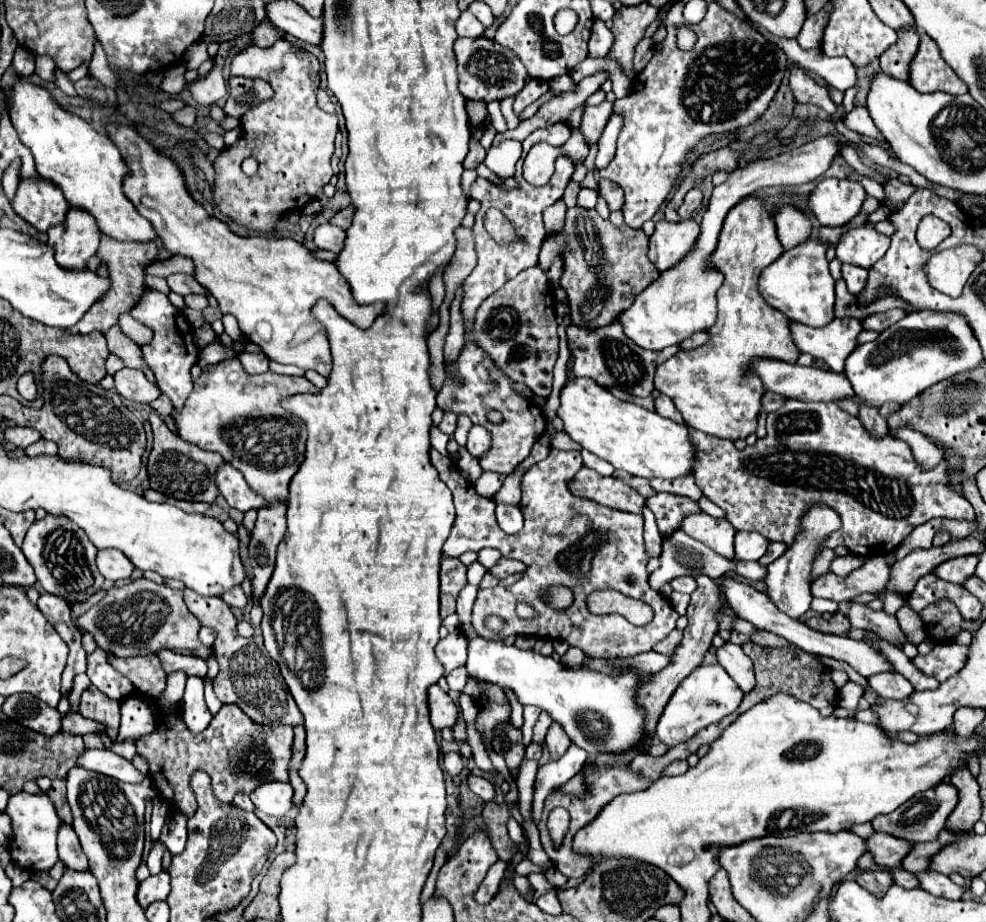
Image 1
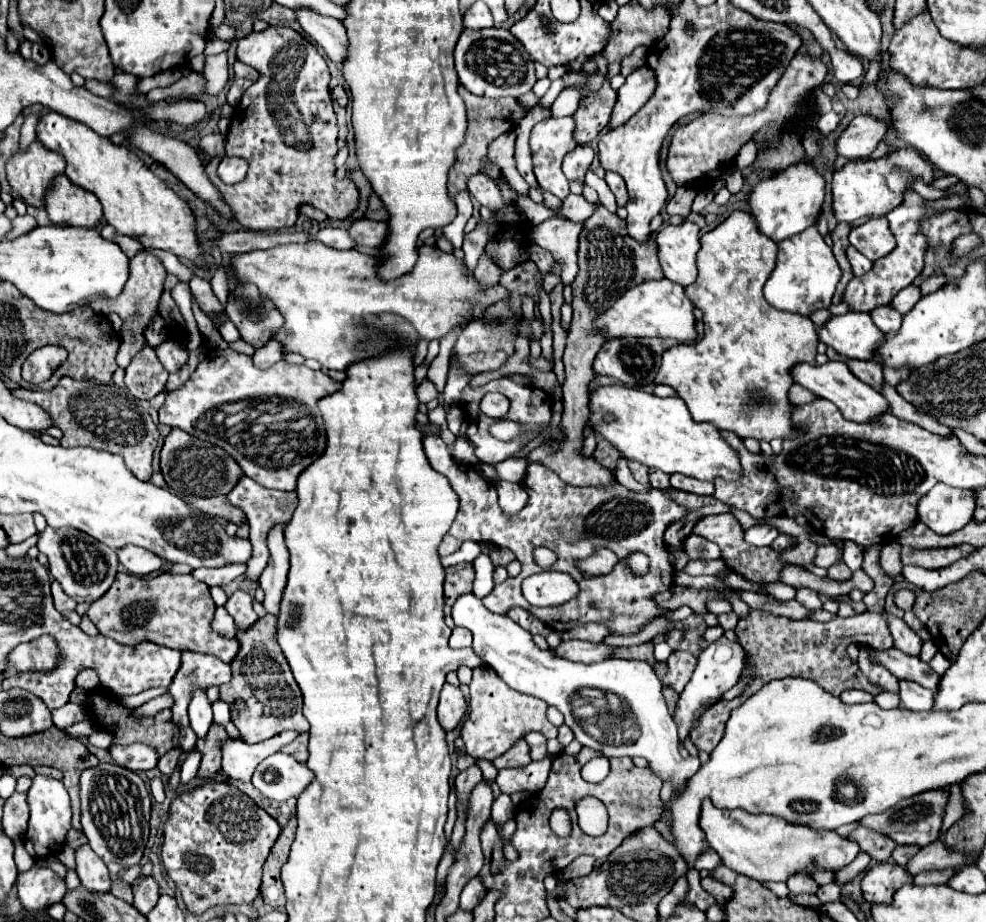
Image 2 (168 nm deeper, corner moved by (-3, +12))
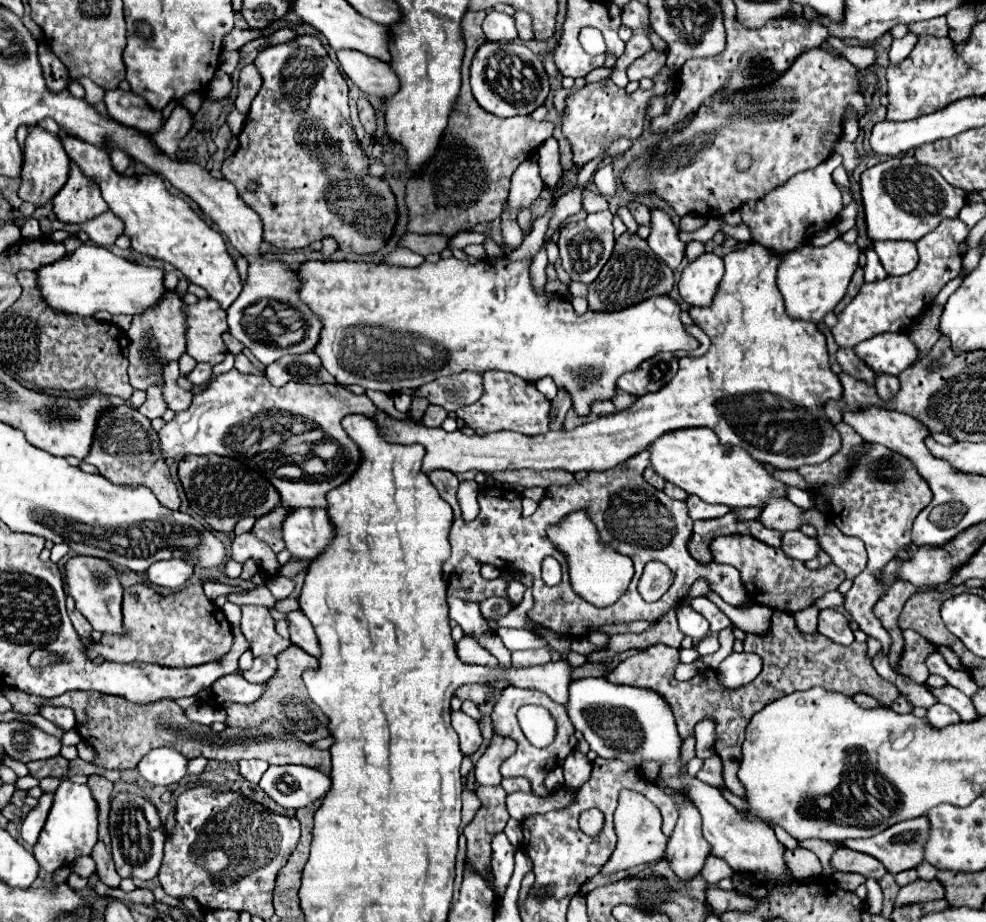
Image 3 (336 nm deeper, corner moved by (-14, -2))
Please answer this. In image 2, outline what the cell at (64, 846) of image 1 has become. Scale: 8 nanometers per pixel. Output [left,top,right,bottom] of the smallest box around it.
[77,845,111,893]

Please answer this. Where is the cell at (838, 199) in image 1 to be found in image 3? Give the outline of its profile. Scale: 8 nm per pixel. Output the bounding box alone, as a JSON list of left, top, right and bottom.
[860,153,966,241]

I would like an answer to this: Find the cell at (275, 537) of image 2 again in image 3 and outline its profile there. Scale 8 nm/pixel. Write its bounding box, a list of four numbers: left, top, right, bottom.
[286,609,320,657]

